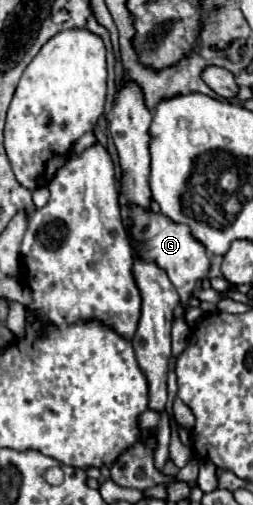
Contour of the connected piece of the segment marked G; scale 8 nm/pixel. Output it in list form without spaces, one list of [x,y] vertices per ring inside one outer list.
[[[133,208],[133,226],[129,230],[133,236],[133,244],[137,248],[137,254],[143,260],[153,260],[157,262],[163,270],[167,270],[169,280],[175,284],[183,306],[189,300],[189,294],[195,290],[197,282],[207,276],[209,270],[209,256],[203,252],[201,244],[195,244],[191,240],[191,234],[183,224],[171,224],[163,214],[153,214],[153,212],[143,212],[141,208]]]

